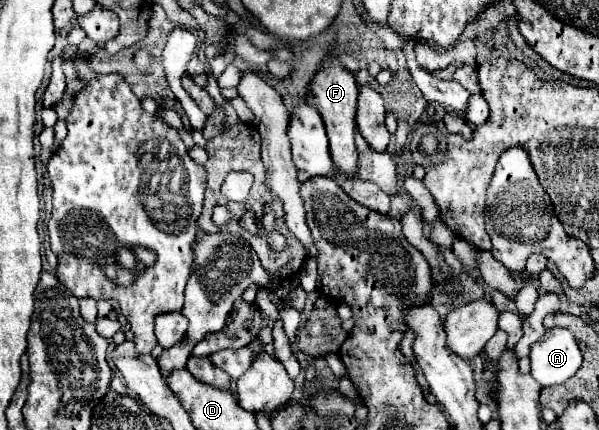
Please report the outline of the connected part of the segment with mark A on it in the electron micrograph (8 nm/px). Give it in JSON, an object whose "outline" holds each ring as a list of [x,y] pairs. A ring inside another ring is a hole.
{"outline":[[[550,328],[530,348],[530,374],[540,386],[566,382],[582,364],[582,354],[570,330]]]}

